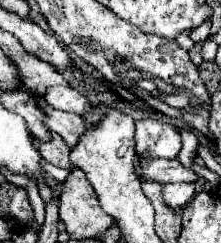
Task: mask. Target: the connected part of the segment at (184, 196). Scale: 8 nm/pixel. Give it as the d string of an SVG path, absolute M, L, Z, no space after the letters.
M166 184L162 190L166 204L172 208L184 208L194 198L194 192L194 184Z

